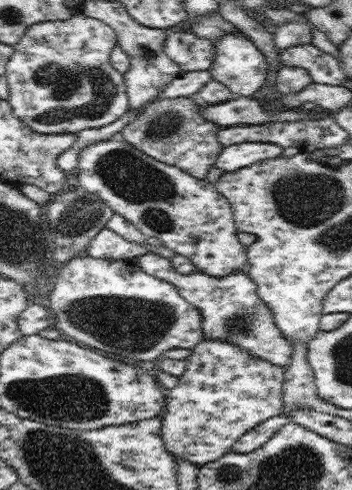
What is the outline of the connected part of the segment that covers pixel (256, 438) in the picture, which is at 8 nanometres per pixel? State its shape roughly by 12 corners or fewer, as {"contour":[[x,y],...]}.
{"contour":[[288,415],[264,420],[241,436],[231,450],[246,454],[264,446],[292,422]]}

